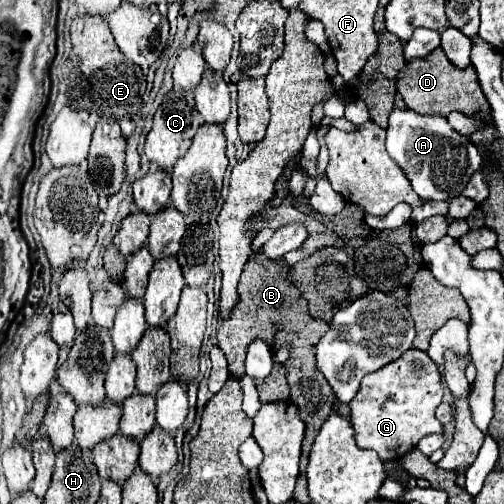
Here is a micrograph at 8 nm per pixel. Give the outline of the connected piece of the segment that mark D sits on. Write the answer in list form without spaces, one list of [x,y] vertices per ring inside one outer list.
[[[442,47],[432,51],[424,59],[410,59],[396,77],[396,91],[402,95],[408,109],[424,115],[448,115],[450,111],[462,111],[466,115],[490,115],[488,101],[480,91],[480,83],[472,67],[458,69],[448,63]]]

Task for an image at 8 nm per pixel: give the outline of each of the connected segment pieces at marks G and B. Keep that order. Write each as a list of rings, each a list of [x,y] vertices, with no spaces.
[[[410,349],[396,363],[388,363],[380,371],[366,375],[350,405],[350,423],[360,449],[372,449],[382,461],[404,457],[416,443],[430,433],[440,433],[442,423],[434,411],[442,403],[442,375],[426,351]]]
[[[262,253],[250,255],[250,259],[244,267],[244,273],[240,277],[238,295],[240,295],[240,299],[236,303],[236,311],[228,319],[222,319],[218,325],[218,333],[216,333],[218,345],[228,359],[230,373],[236,373],[236,375],[242,375],[246,345],[252,339],[262,337],[268,341],[268,345],[272,349],[278,349],[282,345],[290,345],[292,355],[284,367],[288,369],[286,377],[288,377],[288,385],[290,385],[290,401],[298,407],[300,419],[306,425],[300,461],[308,463],[308,453],[310,453],[310,447],[314,443],[314,437],[318,435],[322,423],[332,413],[332,407],[336,401],[332,387],[328,385],[324,375],[320,375],[316,371],[316,365],[314,365],[316,363],[314,347],[320,341],[320,337],[324,335],[324,331],[328,331],[328,323],[324,323],[320,319],[312,319],[308,315],[306,301],[302,299],[298,287],[288,281],[288,275],[280,267],[280,261],[270,261]]]

